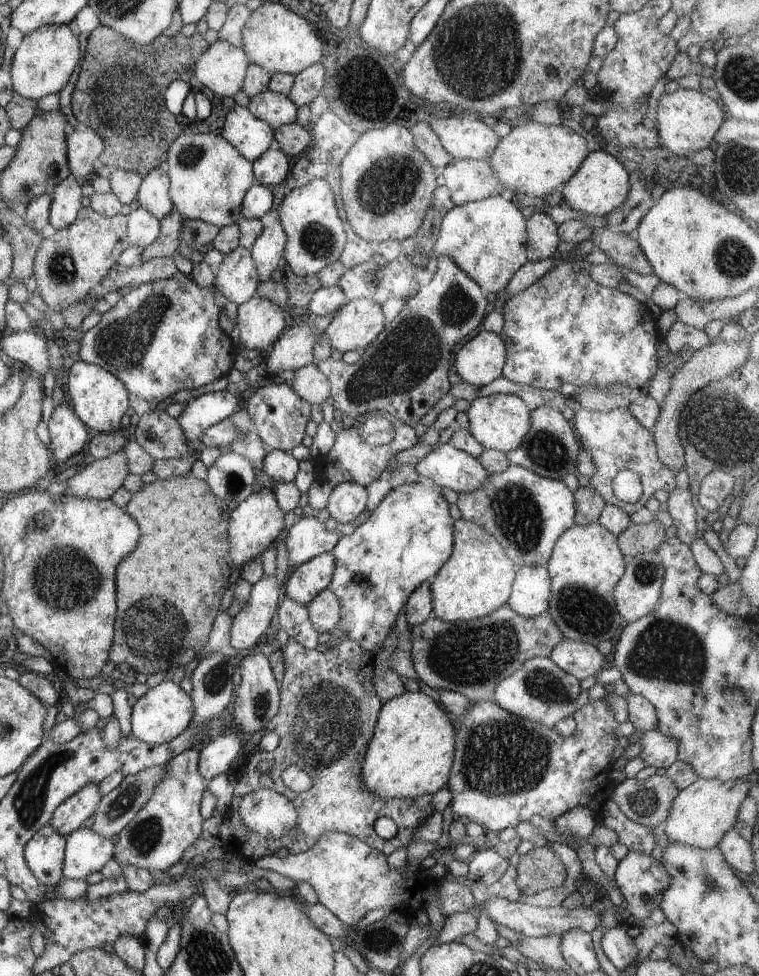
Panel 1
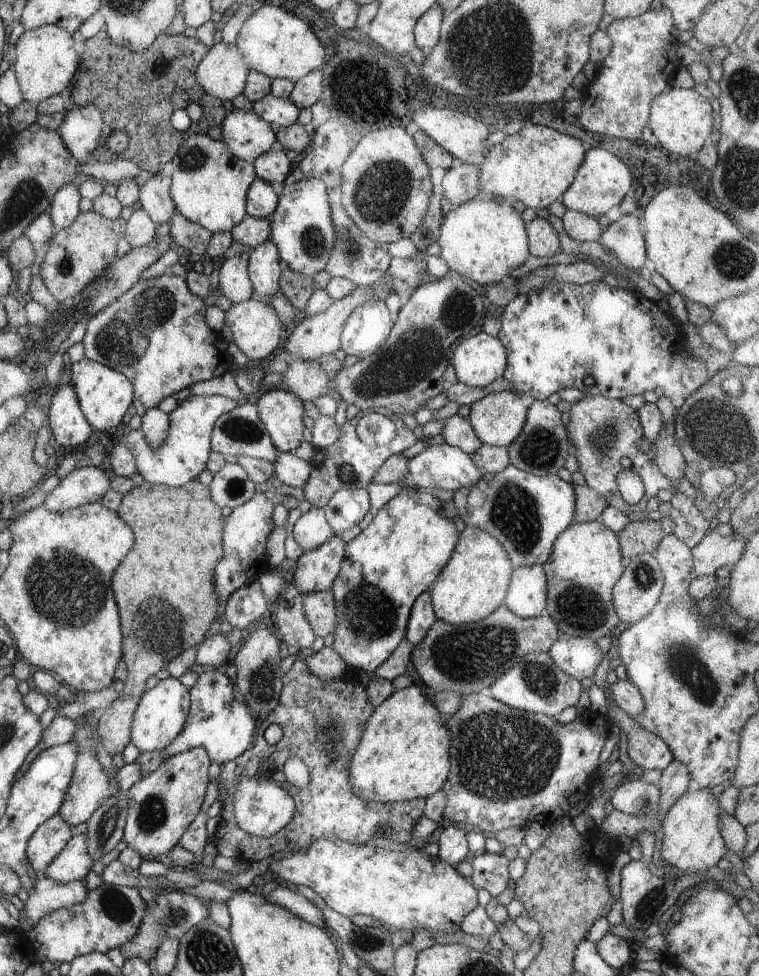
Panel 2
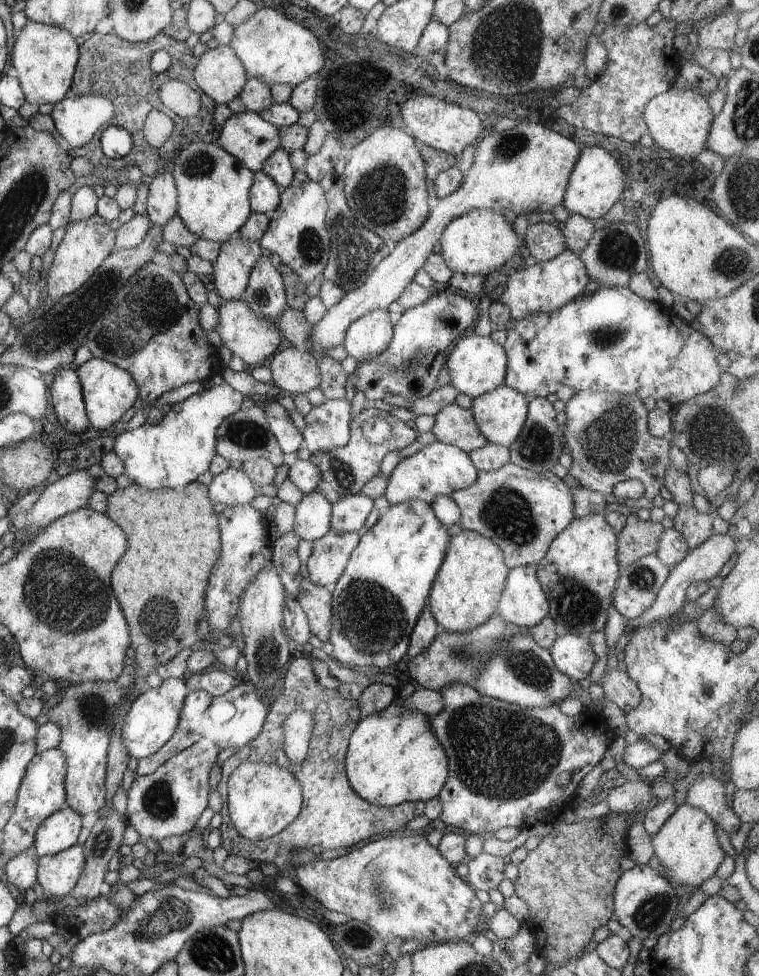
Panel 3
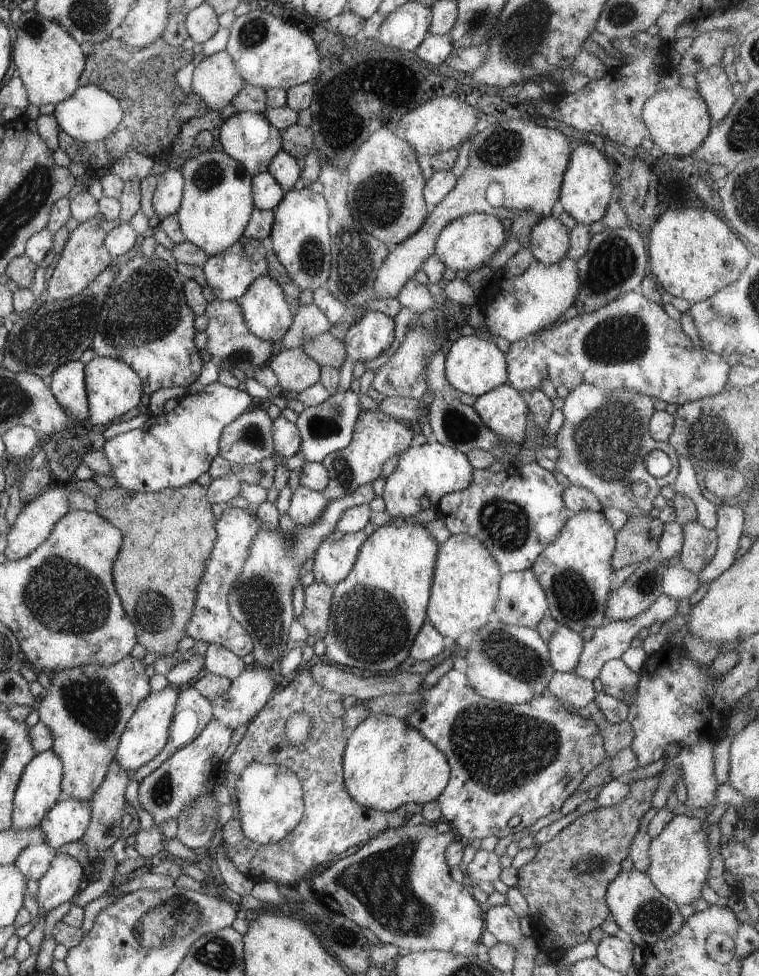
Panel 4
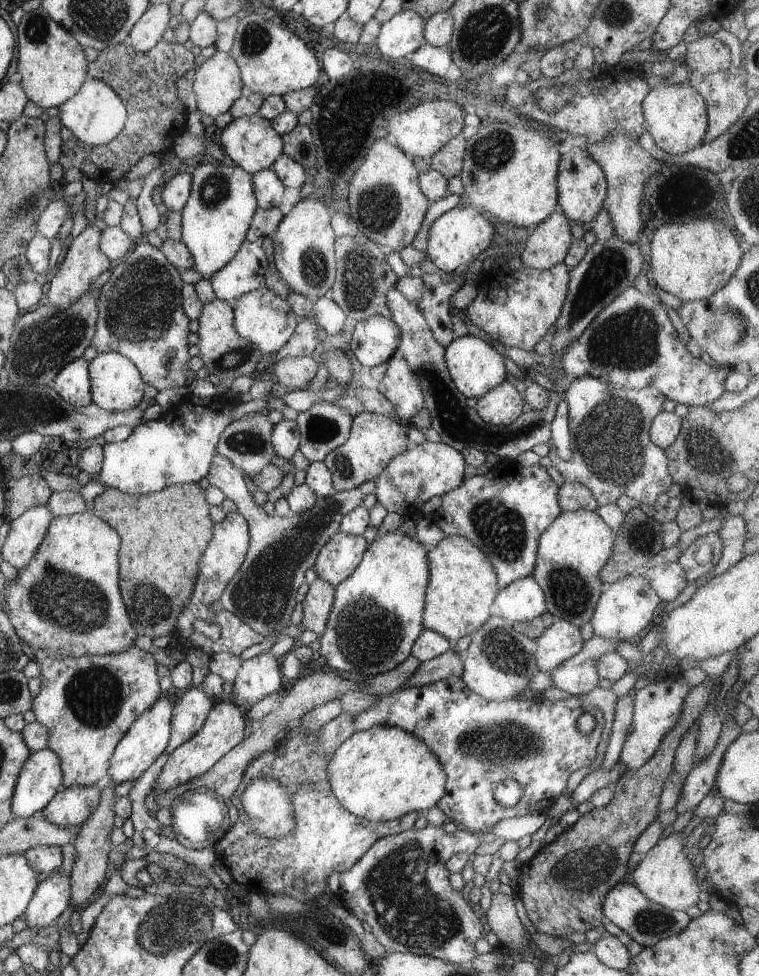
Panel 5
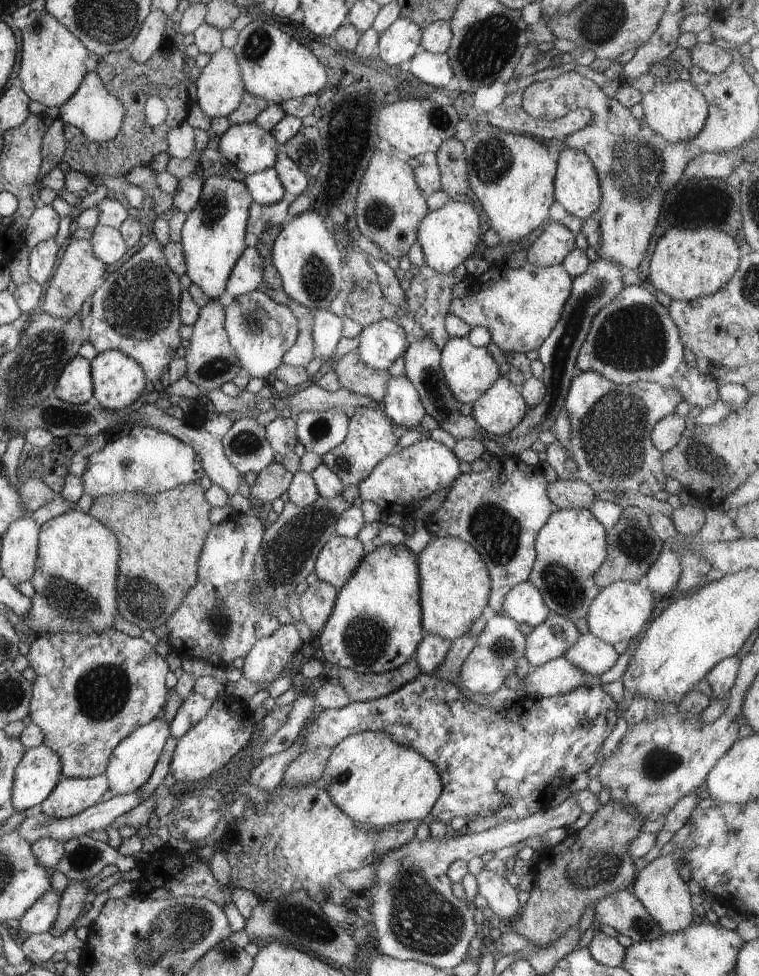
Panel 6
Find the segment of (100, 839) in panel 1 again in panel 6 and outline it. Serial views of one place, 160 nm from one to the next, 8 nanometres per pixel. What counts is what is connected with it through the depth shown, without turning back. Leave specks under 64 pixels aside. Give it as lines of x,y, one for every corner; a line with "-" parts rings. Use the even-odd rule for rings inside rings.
50,888
42,898
32,904
29,910
19,919
17,930
26,932
29,936
47,932
58,916
61,894

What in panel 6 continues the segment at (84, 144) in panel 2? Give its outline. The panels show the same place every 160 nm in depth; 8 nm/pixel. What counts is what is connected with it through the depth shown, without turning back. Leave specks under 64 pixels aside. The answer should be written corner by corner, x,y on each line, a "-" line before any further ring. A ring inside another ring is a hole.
95,71
88,72
78,86
78,90
60,108
59,118
65,125
70,124
76,126
78,130
82,130
82,134
90,142
109,142
116,138
116,134
124,122
124,104
109,92

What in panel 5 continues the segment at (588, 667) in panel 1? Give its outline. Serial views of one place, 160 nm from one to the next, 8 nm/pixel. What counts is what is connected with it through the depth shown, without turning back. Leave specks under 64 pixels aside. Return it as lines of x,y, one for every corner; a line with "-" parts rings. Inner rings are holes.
557,619
537,638
536,662
540,671
550,673
582,650
580,627

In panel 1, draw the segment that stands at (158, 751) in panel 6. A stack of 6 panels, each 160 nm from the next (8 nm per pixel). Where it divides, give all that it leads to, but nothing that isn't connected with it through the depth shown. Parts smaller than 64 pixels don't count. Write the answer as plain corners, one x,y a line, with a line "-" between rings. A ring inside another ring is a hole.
164,679
160,684
148,689
144,696
137,698
131,713
131,734
148,745
170,742
184,732
193,722
194,707
190,695
181,686

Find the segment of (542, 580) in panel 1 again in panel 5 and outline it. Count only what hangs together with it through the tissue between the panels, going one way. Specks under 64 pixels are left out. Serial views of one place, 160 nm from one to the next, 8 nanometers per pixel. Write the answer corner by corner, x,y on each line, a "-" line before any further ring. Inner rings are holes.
530,575
501,588
494,605
495,613
513,624
530,622
547,611
542,587

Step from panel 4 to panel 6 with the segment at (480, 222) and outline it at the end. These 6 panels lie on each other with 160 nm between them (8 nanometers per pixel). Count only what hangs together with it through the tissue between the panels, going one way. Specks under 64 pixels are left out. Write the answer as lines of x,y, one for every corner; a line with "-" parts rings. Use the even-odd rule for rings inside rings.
450,197
442,208
433,212
429,211
420,220
416,240
422,246
425,265
440,274
448,274
464,263
468,257
473,256
480,242
480,236
482,236
482,224
480,224
479,211
470,203
456,202
454,197

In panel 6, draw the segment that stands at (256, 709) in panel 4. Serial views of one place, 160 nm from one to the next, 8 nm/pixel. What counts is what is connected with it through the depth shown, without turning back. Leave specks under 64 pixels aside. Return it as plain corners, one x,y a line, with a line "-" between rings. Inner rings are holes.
294,623
279,625
274,634
261,637
244,658
242,675
252,682
273,682
291,665
304,642

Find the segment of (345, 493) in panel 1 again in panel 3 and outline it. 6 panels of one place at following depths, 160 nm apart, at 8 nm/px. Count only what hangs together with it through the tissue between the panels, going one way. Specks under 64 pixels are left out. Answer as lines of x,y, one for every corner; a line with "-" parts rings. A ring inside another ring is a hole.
362,491
346,495
331,506
331,530
338,534
358,531
373,511
373,500

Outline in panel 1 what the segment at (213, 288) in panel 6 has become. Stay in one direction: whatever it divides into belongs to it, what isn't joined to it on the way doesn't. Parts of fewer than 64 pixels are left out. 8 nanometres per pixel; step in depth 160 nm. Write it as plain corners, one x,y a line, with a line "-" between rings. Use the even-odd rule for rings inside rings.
182,133
171,142
164,167
175,210
185,219
204,221
220,229
238,222
244,195
256,182
253,162
244,158
222,135
212,133

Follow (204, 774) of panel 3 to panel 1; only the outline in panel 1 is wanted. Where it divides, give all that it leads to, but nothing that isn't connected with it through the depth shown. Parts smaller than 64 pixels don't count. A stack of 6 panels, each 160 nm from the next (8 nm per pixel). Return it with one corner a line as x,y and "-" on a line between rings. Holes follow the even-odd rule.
198,747
185,750
175,756
167,766
166,776
158,783
153,797
134,815
134,818
119,832
118,843
113,848
113,858
118,864
128,865
151,873
166,874
170,866
182,861
182,854
188,846
192,846
198,838
202,838
201,800
207,789
208,781
198,772

